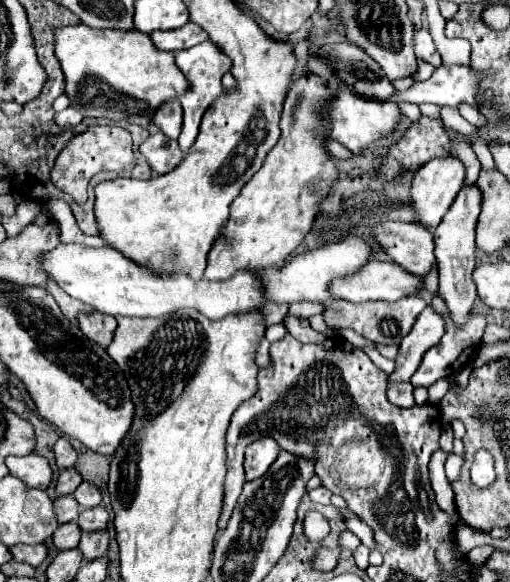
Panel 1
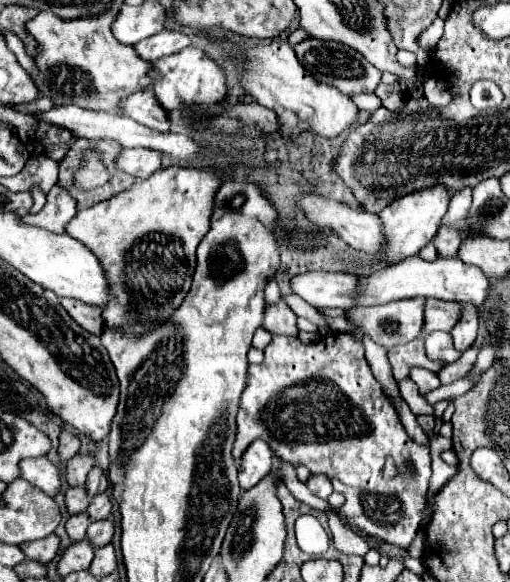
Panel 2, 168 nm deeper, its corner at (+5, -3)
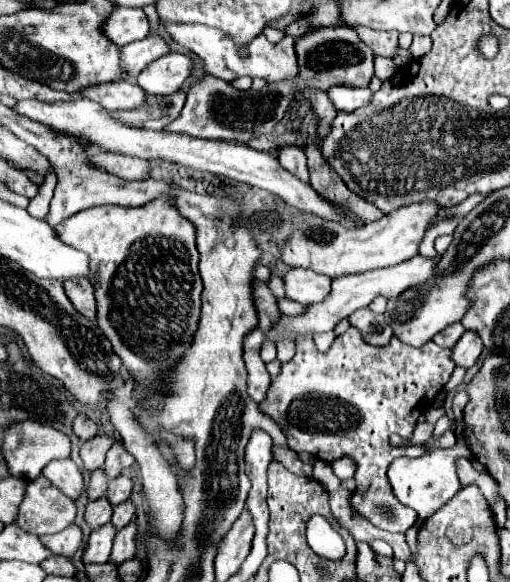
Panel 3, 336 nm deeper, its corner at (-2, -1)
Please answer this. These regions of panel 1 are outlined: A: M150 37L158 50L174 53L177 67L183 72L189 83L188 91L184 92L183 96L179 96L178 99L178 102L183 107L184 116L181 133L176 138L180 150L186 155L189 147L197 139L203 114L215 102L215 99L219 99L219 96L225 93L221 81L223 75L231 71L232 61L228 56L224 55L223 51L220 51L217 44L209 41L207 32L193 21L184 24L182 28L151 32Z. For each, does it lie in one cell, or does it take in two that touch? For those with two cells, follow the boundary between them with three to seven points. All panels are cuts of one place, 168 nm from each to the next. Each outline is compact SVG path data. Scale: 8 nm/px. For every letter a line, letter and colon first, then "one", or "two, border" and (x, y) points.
A: two, border (208, 39), (190, 46), (173, 52)

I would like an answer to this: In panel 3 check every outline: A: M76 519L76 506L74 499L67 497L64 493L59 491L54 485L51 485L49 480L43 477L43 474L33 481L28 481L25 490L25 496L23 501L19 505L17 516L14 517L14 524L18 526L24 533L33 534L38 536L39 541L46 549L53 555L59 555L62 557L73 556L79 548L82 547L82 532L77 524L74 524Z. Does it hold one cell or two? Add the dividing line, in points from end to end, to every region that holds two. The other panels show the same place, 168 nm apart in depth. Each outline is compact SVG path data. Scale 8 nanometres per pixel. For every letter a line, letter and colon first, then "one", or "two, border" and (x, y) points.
A: two, border (73, 524), (58, 532), (38, 537)

